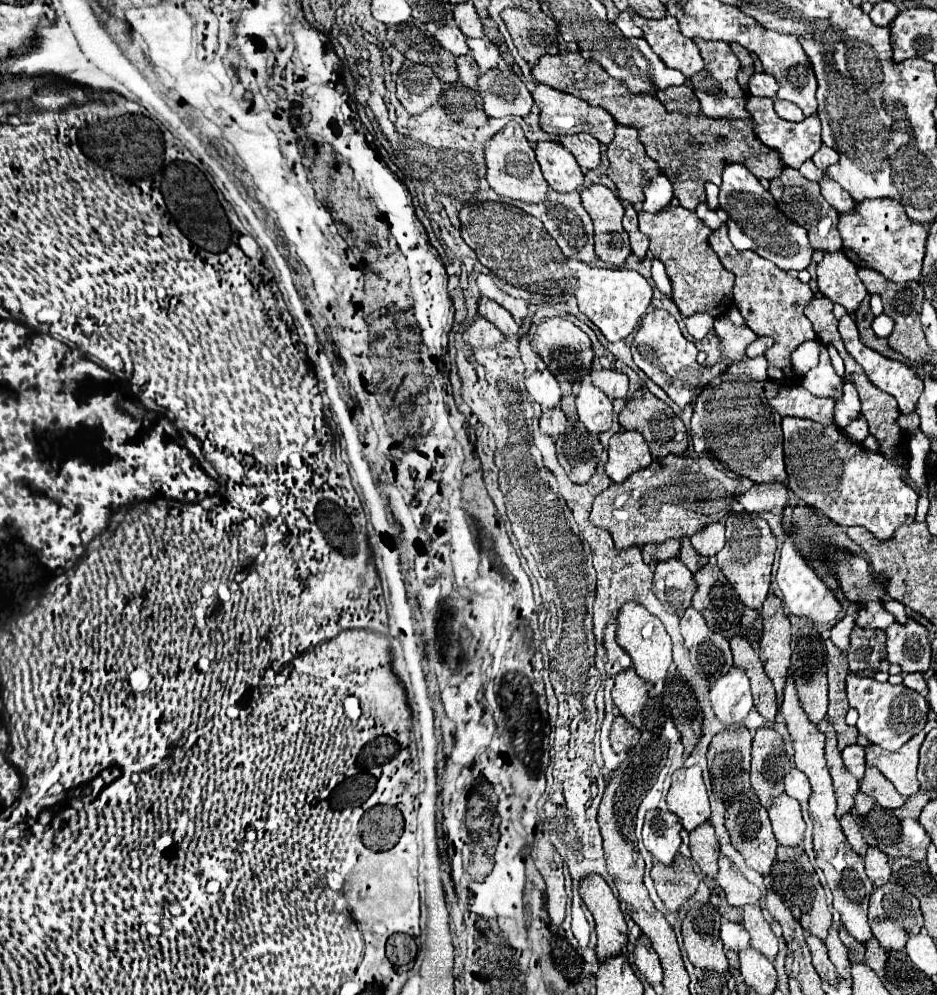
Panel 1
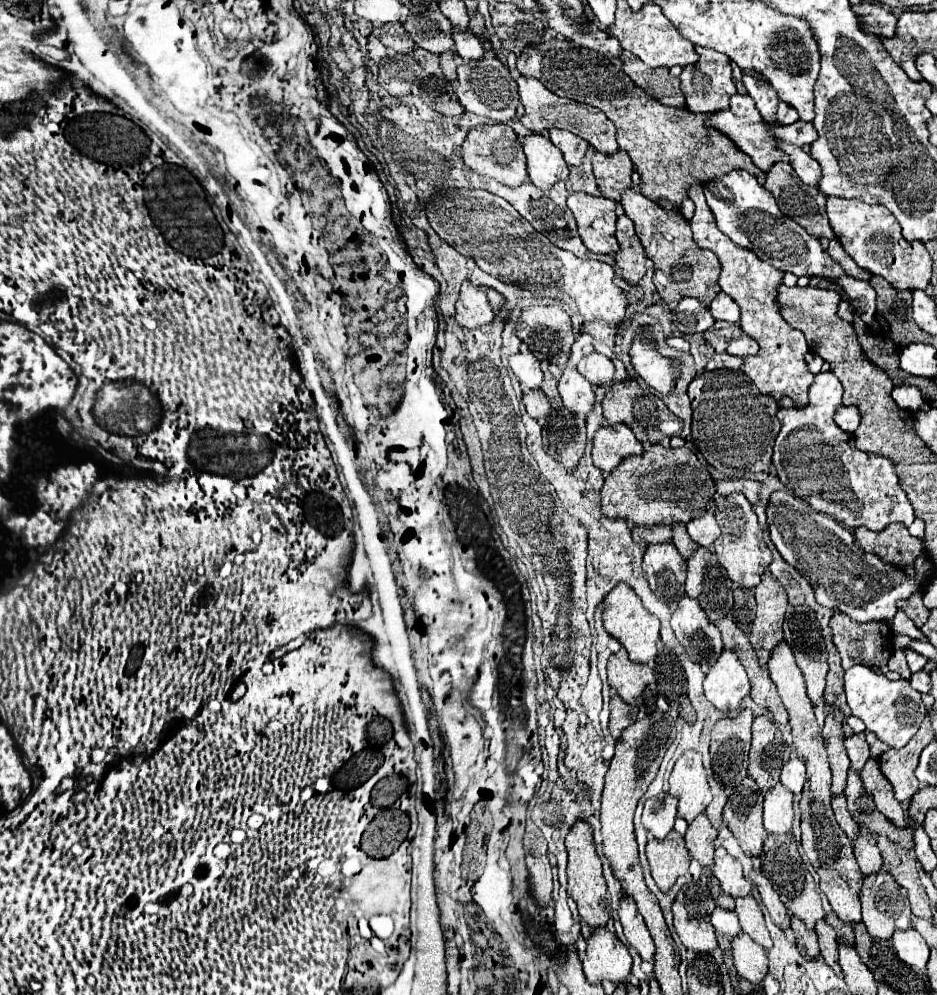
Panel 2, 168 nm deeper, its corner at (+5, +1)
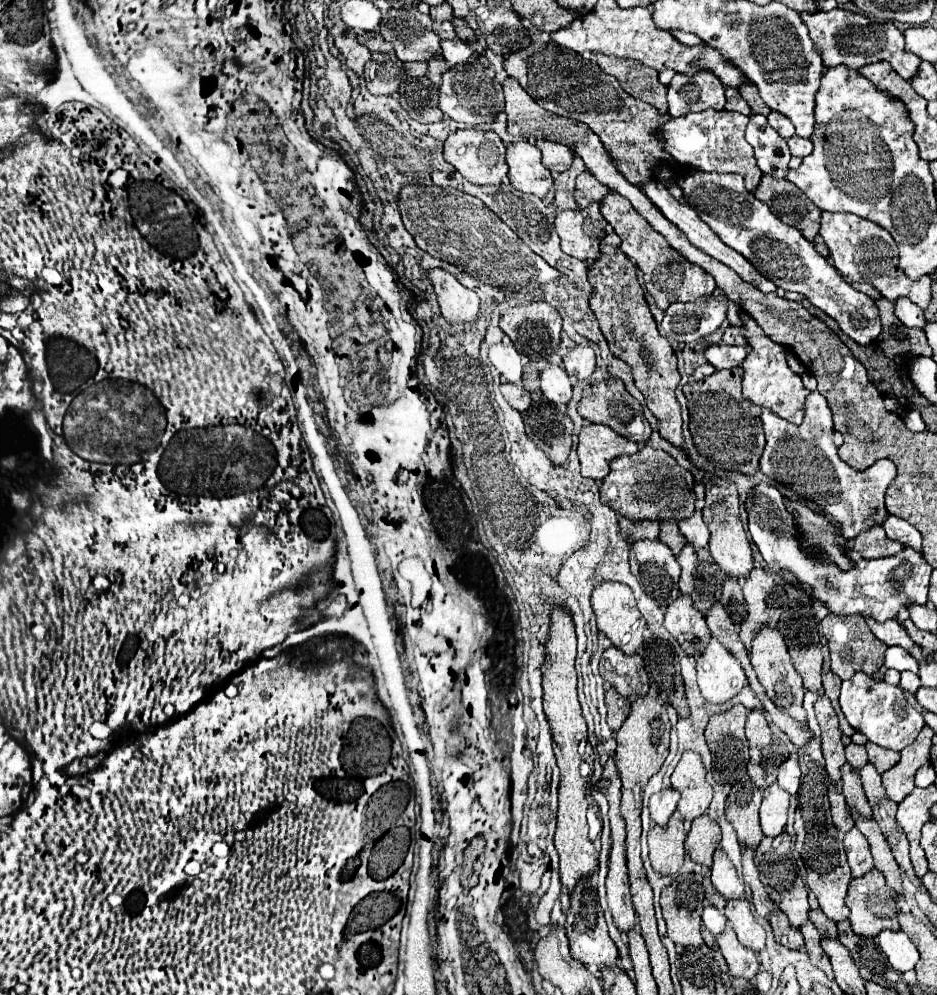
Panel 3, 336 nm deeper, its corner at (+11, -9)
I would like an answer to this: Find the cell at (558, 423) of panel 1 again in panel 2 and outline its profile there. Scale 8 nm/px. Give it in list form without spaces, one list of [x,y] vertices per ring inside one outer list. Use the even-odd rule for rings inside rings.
[[[525,390],[523,404],[525,404],[529,416],[533,416],[539,424],[545,424],[547,416],[549,416],[549,400],[543,394],[543,390]]]

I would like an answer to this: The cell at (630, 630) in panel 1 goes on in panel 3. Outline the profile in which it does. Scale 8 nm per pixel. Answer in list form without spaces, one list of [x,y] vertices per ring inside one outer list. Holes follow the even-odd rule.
[[[605,582],[605,584],[597,586],[591,594],[591,606],[593,606],[595,618],[597,618],[599,632],[603,632],[613,642],[615,648],[623,650],[625,654],[637,654],[643,648],[643,630],[647,628],[647,622],[641,616],[641,612],[637,610],[633,592],[625,584]]]

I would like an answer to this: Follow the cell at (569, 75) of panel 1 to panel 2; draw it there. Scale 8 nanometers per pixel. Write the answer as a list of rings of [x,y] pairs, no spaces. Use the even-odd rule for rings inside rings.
[[[553,38],[523,50],[517,58],[517,70],[523,76],[537,78],[553,94],[567,96],[605,112],[605,116],[617,126],[617,142],[621,150],[629,154],[635,172],[643,176],[641,192],[651,200],[667,198],[675,206],[681,206],[687,198],[689,186],[703,184],[737,168],[751,172],[755,178],[765,178],[765,174],[753,166],[751,158],[737,150],[731,140],[717,130],[705,128],[703,120],[707,114],[693,114],[687,108],[659,104],[645,90],[635,86],[617,62],[611,62],[611,58],[605,58],[599,52],[573,44],[567,38]]]

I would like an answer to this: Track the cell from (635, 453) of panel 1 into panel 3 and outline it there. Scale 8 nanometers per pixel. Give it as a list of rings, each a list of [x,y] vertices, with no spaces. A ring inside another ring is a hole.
[[[587,424],[579,432],[579,460],[581,460],[581,472],[585,478],[603,480],[609,474],[609,464],[617,456],[633,456],[639,450],[639,446],[615,430],[609,430],[607,426],[595,426]]]

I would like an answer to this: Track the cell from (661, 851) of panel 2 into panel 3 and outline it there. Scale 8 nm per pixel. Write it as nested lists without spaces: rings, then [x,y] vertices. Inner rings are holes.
[[[673,814],[667,828],[657,828],[653,826],[647,842],[649,842],[649,860],[655,872],[661,876],[673,876],[683,864],[685,850],[683,850],[683,840],[685,840],[685,830],[683,830],[683,820]]]

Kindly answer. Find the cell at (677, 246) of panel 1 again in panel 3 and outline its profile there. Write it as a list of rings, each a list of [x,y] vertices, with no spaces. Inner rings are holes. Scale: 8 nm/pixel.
[[[611,192],[605,196],[601,202],[601,212],[605,220],[615,228],[615,232],[621,236],[621,248],[637,264],[637,268],[643,272],[645,280],[645,290],[651,294],[655,300],[657,308],[663,312],[669,308],[673,302],[695,302],[695,300],[709,300],[713,290],[717,288],[713,276],[709,276],[701,266],[687,262],[677,250],[673,250],[667,240],[647,224],[647,220],[631,206],[627,198],[623,198],[617,192]]]

